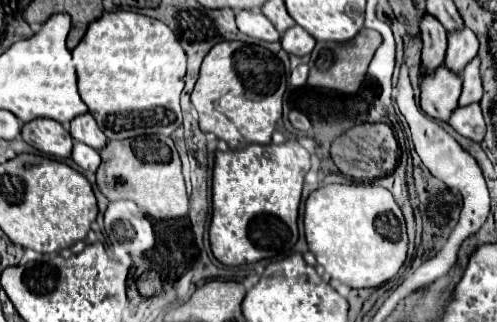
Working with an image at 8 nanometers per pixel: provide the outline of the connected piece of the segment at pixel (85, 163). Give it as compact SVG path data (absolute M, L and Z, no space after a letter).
M75 142L71 158L73 158L75 164L79 164L83 170L91 170L91 172L95 172L95 170L99 168L99 164L101 164L99 152L97 152L95 148L83 144L83 142Z

